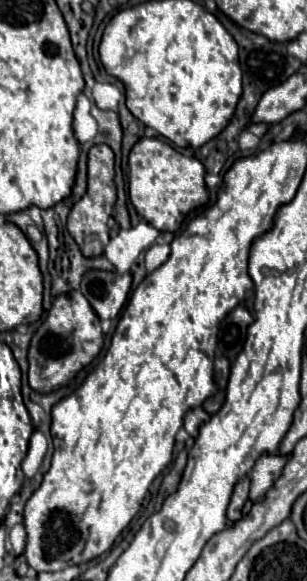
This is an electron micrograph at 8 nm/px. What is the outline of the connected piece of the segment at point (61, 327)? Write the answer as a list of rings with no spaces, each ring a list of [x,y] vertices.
[[[80,290],[60,294],[46,320],[32,336],[30,350],[28,350],[28,382],[36,392],[50,392],[78,374],[84,366],[88,366],[94,356],[100,352],[104,344],[104,332],[100,328],[98,314],[90,308],[90,302],[82,296]]]

